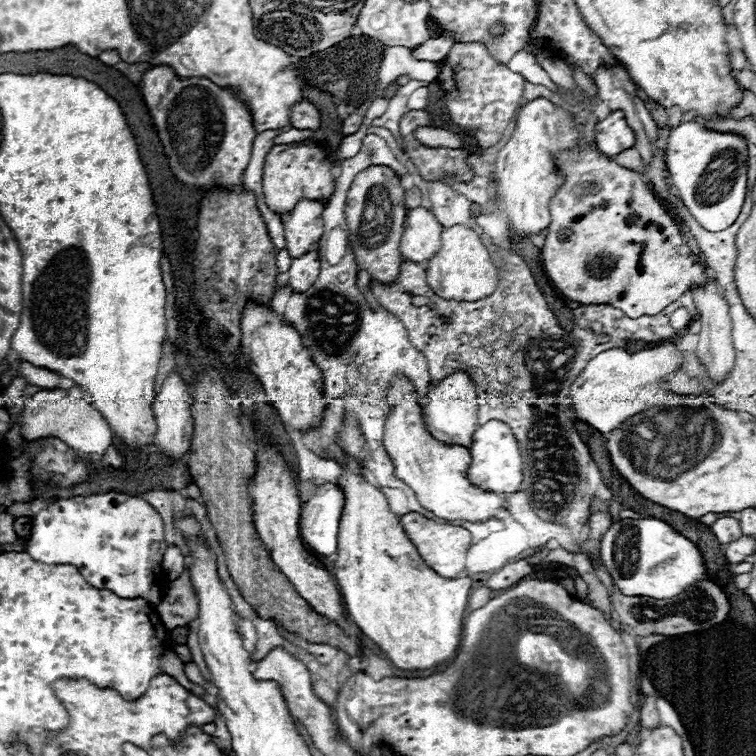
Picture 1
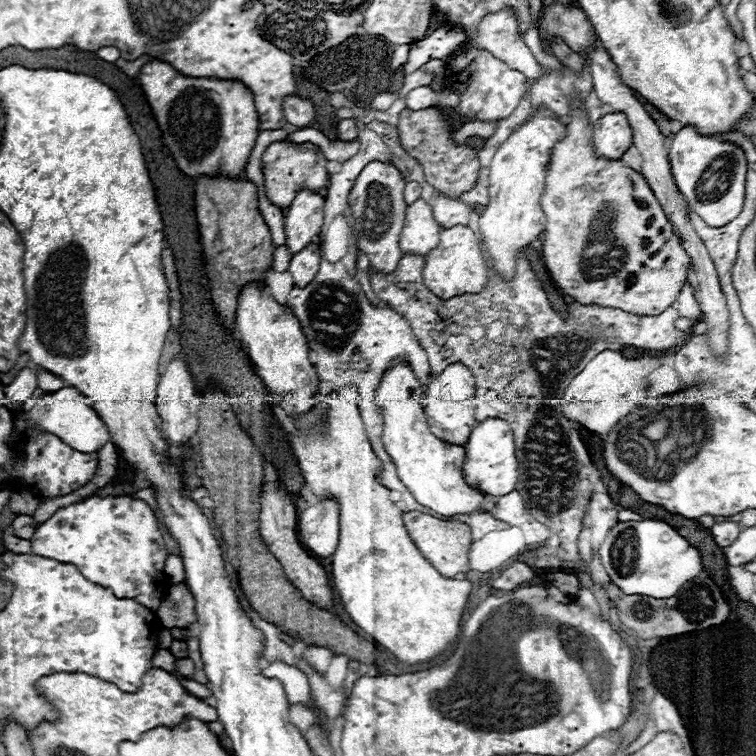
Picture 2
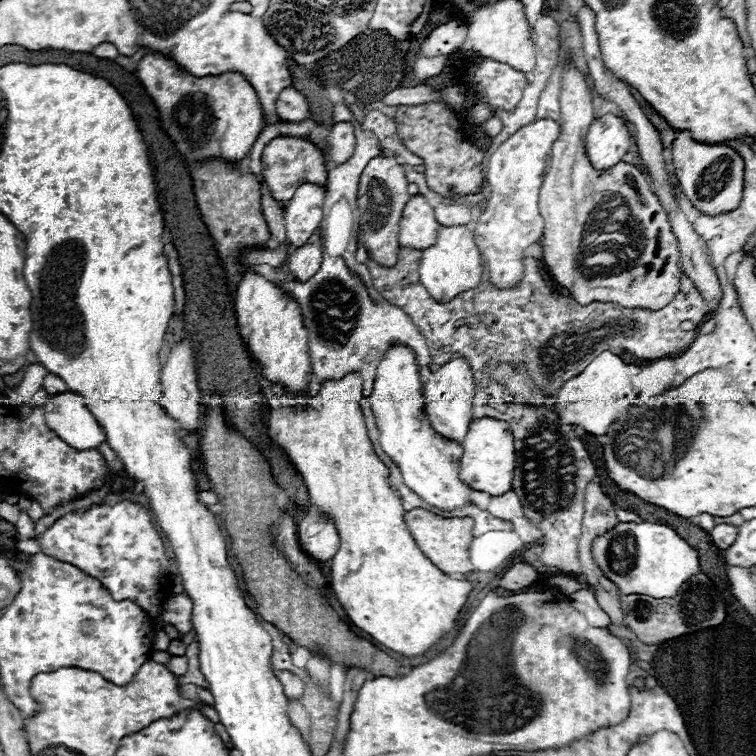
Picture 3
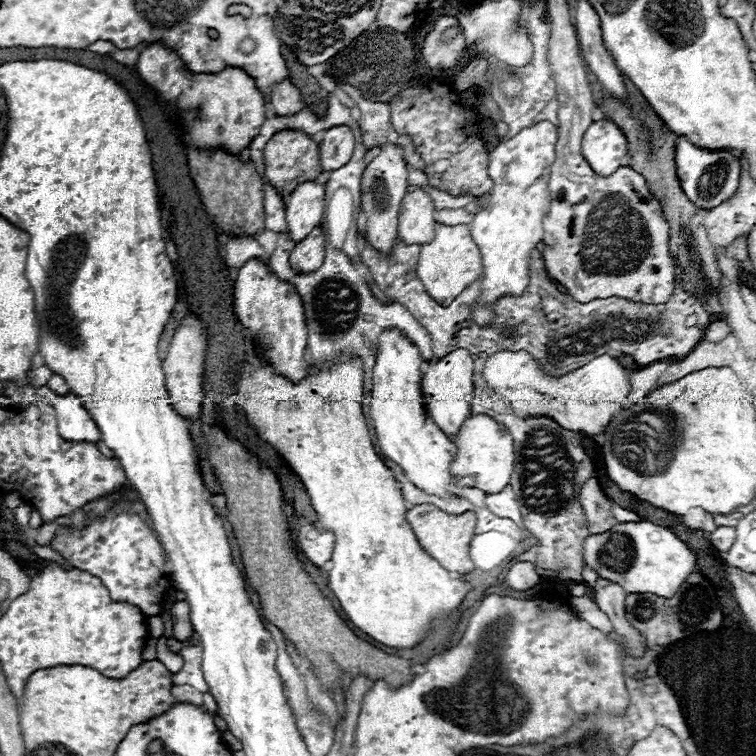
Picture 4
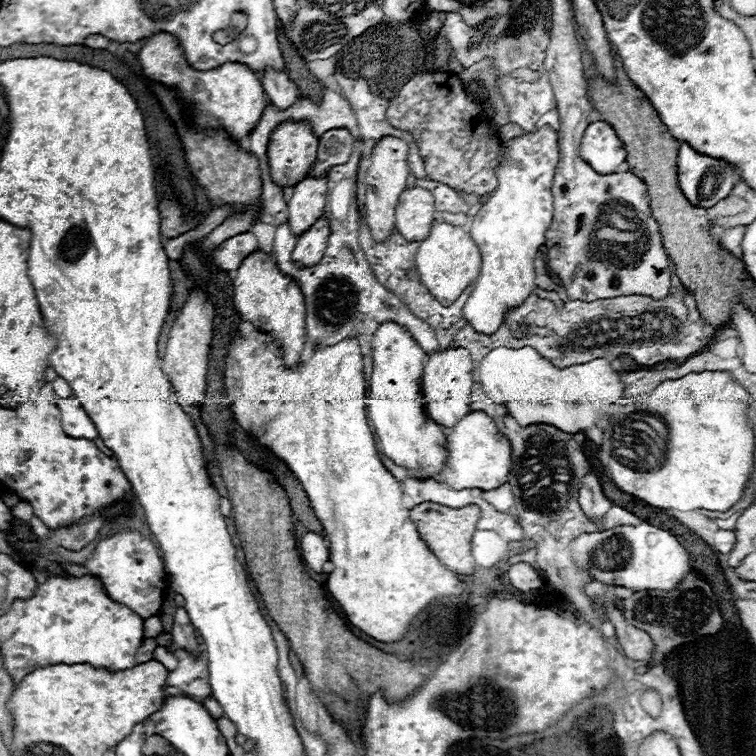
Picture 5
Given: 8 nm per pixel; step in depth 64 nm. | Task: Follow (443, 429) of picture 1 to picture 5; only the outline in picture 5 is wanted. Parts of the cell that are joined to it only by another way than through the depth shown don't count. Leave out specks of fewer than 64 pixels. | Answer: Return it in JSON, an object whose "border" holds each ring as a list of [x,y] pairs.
{"border":[[[448,348],[444,352],[434,352],[424,364],[420,380],[422,404],[426,408],[426,414],[446,430],[454,428],[466,414],[470,414],[468,404],[472,398],[472,372],[474,364],[466,348]]]}

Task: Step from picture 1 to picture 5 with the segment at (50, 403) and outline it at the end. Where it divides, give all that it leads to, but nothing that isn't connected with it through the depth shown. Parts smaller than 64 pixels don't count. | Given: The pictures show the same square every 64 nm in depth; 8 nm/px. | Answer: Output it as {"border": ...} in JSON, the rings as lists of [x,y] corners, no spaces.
{"border":[[[62,400],[58,404],[60,416],[62,416],[62,430],[70,438],[86,438],[94,440],[98,438],[98,430],[92,424],[90,416],[82,410],[82,406],[76,400]]]}

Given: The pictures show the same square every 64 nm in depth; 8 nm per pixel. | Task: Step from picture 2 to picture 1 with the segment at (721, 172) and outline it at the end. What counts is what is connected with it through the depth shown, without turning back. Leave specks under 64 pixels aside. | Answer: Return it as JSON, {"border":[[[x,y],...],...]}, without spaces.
{"border":[[[684,120],[666,138],[664,162],[682,206],[704,230],[720,232],[734,224],[748,190],[748,144],[744,136],[714,132],[694,120]]]}

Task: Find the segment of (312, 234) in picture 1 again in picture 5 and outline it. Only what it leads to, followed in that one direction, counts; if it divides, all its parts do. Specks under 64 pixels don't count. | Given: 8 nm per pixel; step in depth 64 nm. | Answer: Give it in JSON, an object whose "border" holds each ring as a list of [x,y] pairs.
{"border":[[[308,176],[294,186],[288,202],[288,226],[296,236],[302,236],[322,214],[326,206],[326,178]]]}

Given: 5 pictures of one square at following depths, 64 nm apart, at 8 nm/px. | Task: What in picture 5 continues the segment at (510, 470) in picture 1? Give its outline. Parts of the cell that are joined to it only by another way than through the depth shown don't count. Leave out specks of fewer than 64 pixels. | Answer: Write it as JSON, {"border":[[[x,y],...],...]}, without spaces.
{"border":[[[484,412],[466,414],[452,430],[446,432],[446,440],[450,444],[450,456],[446,460],[446,468],[442,470],[442,482],[446,482],[450,488],[496,490],[508,482],[508,474],[512,470],[512,446],[490,416]]]}

